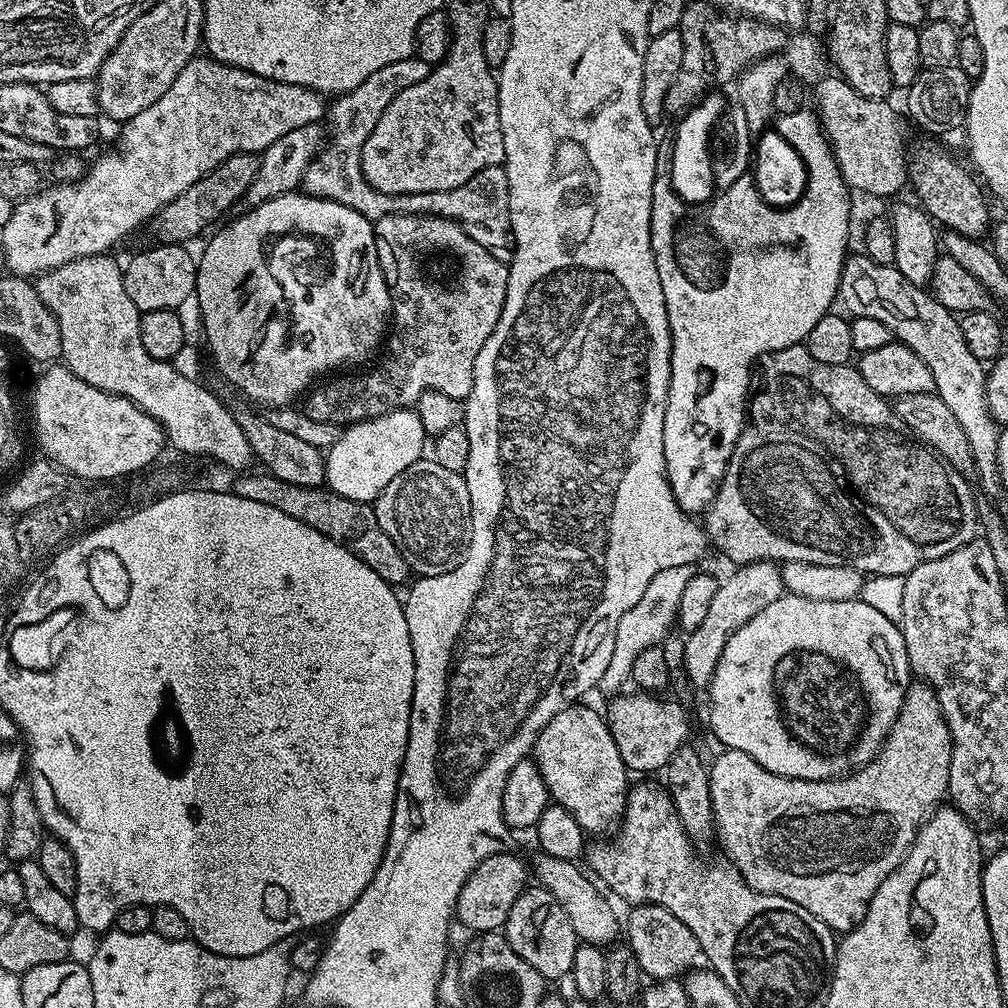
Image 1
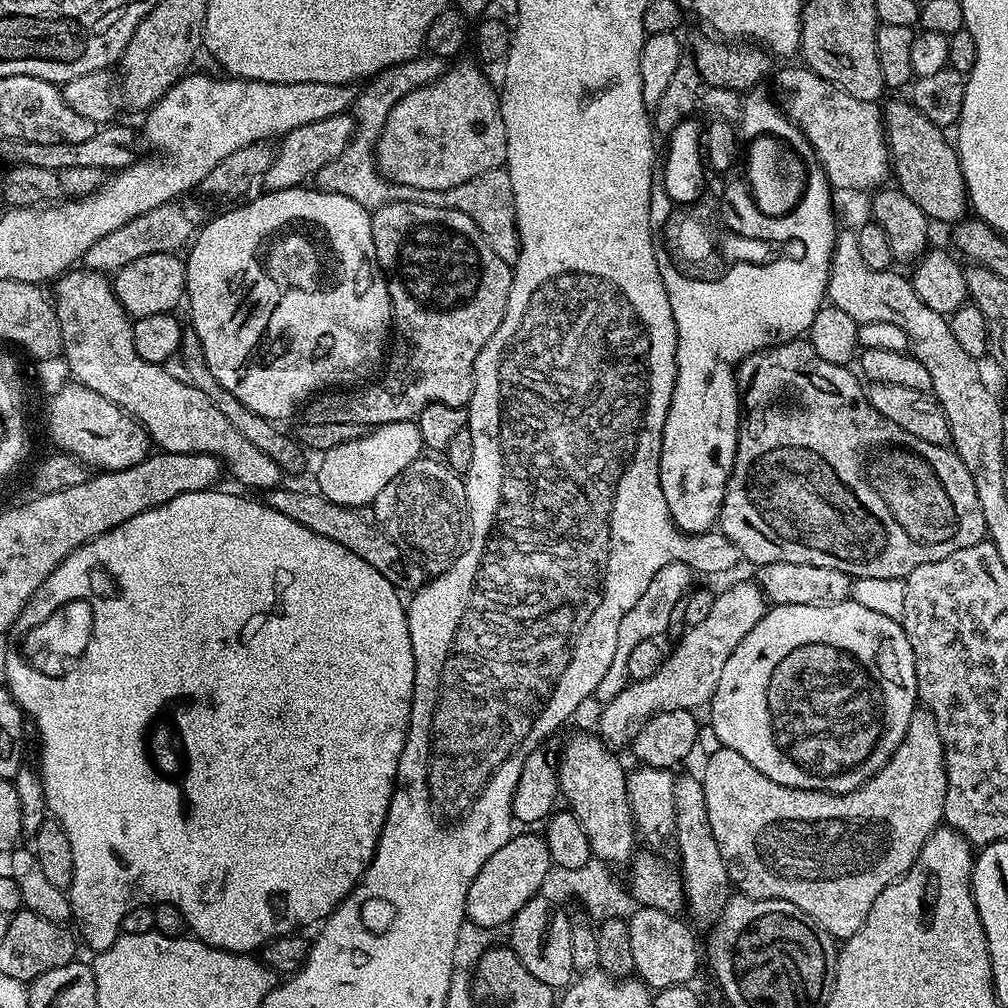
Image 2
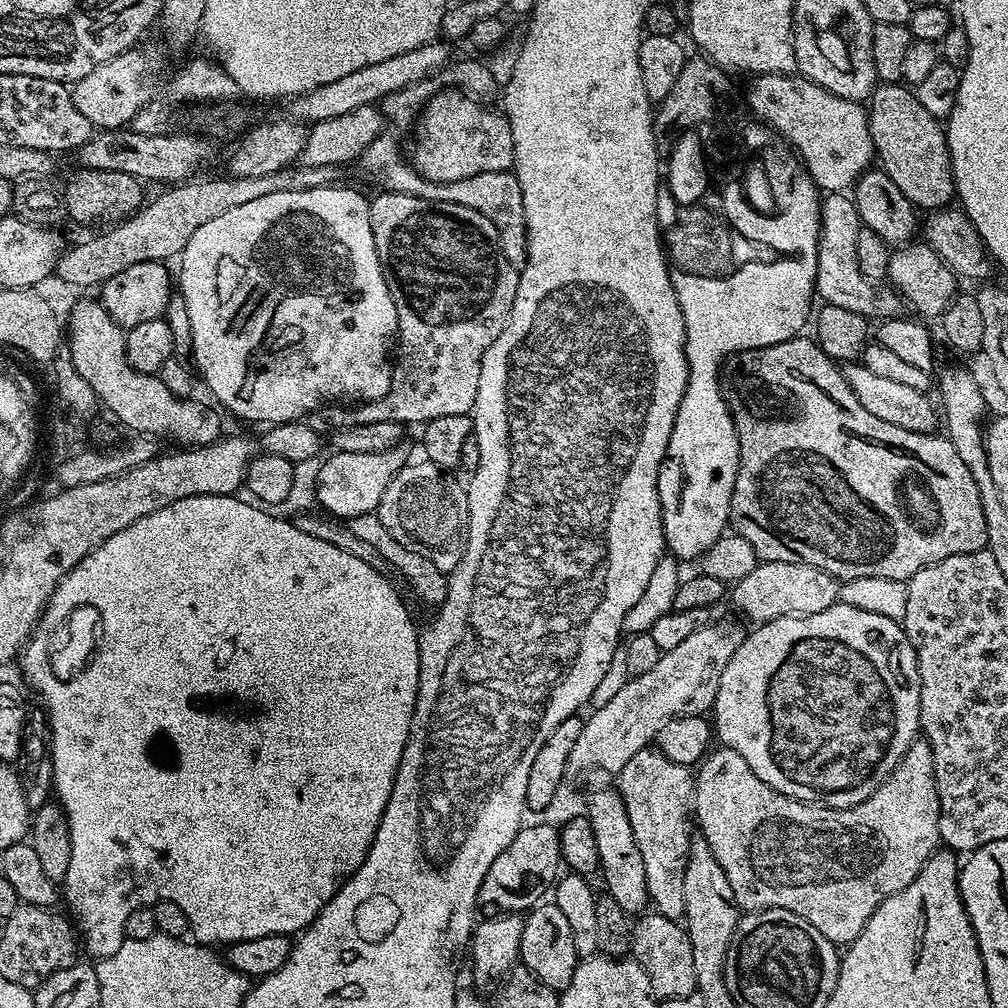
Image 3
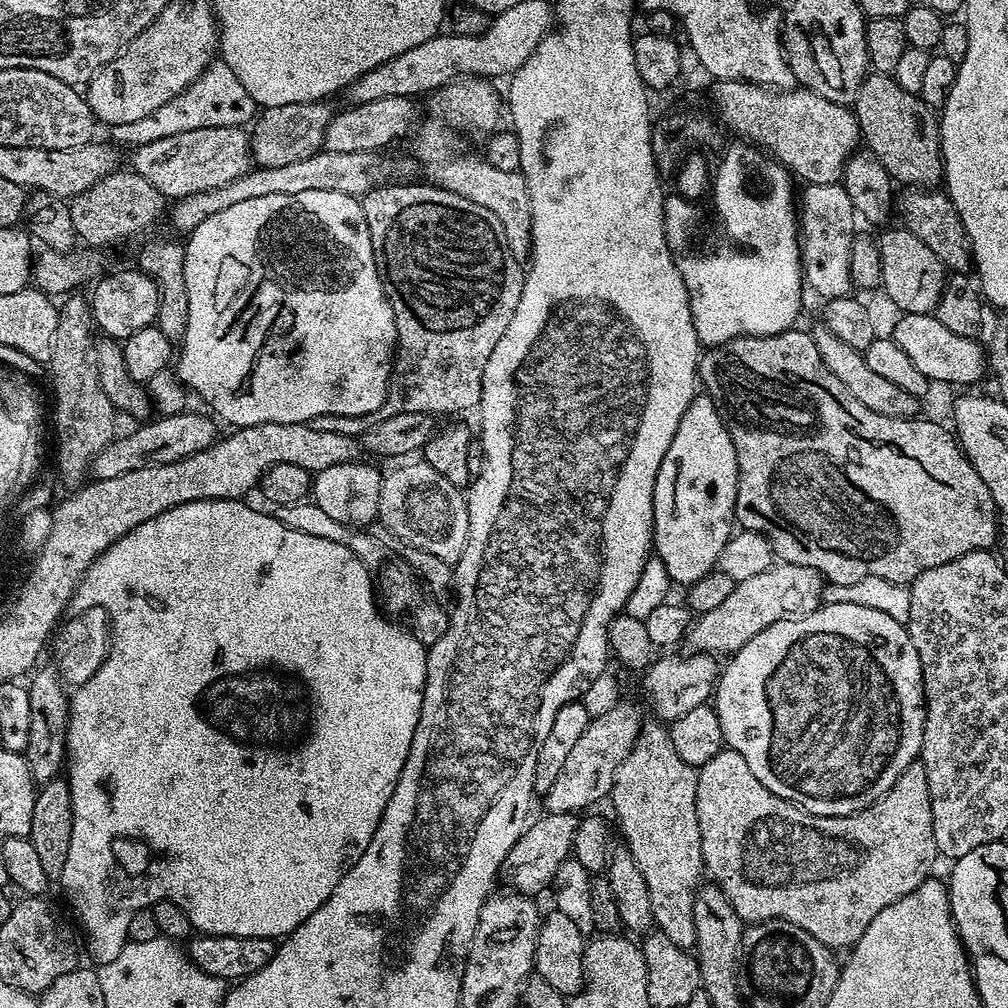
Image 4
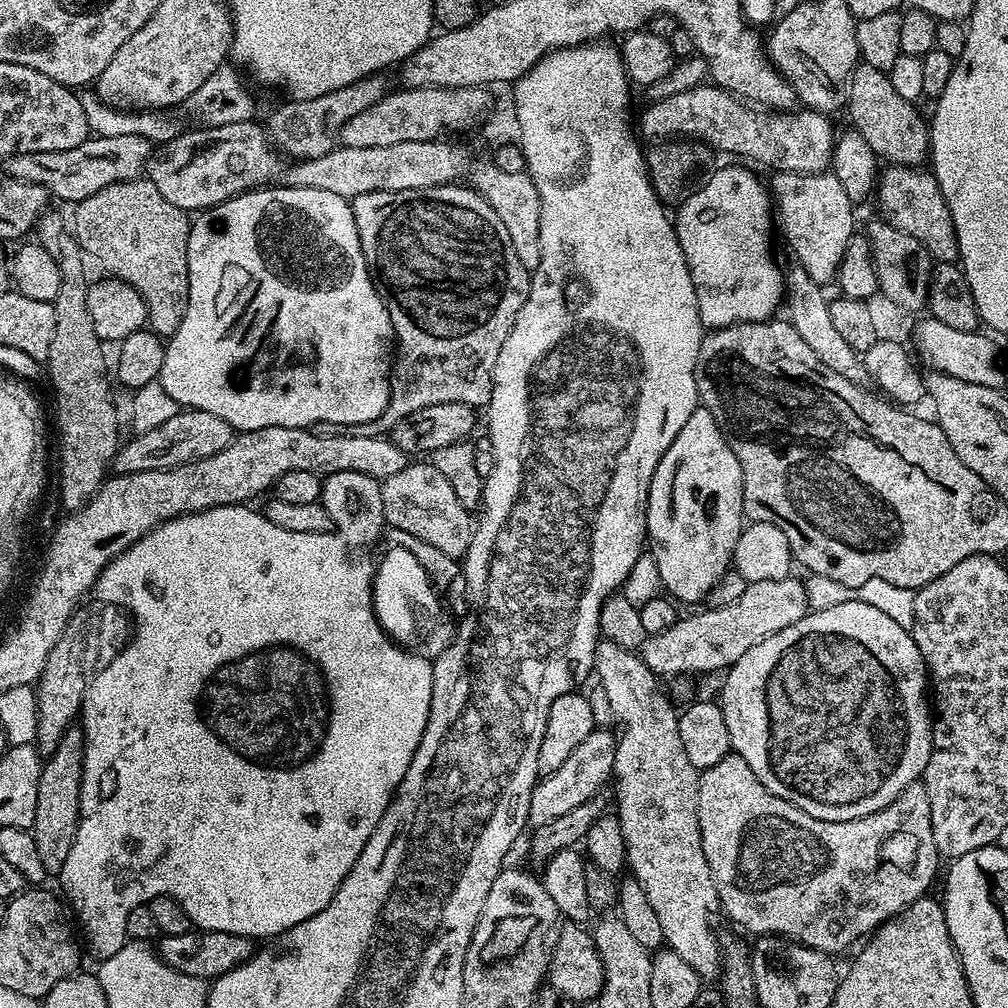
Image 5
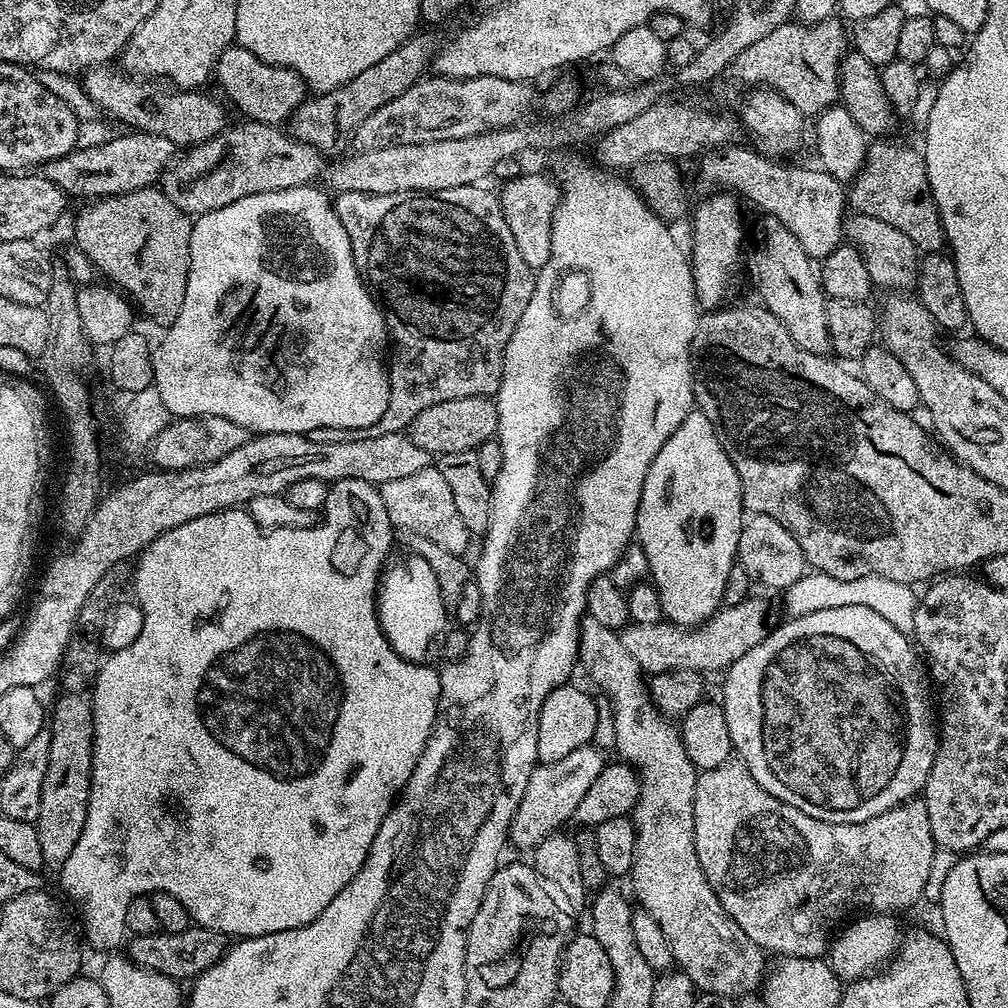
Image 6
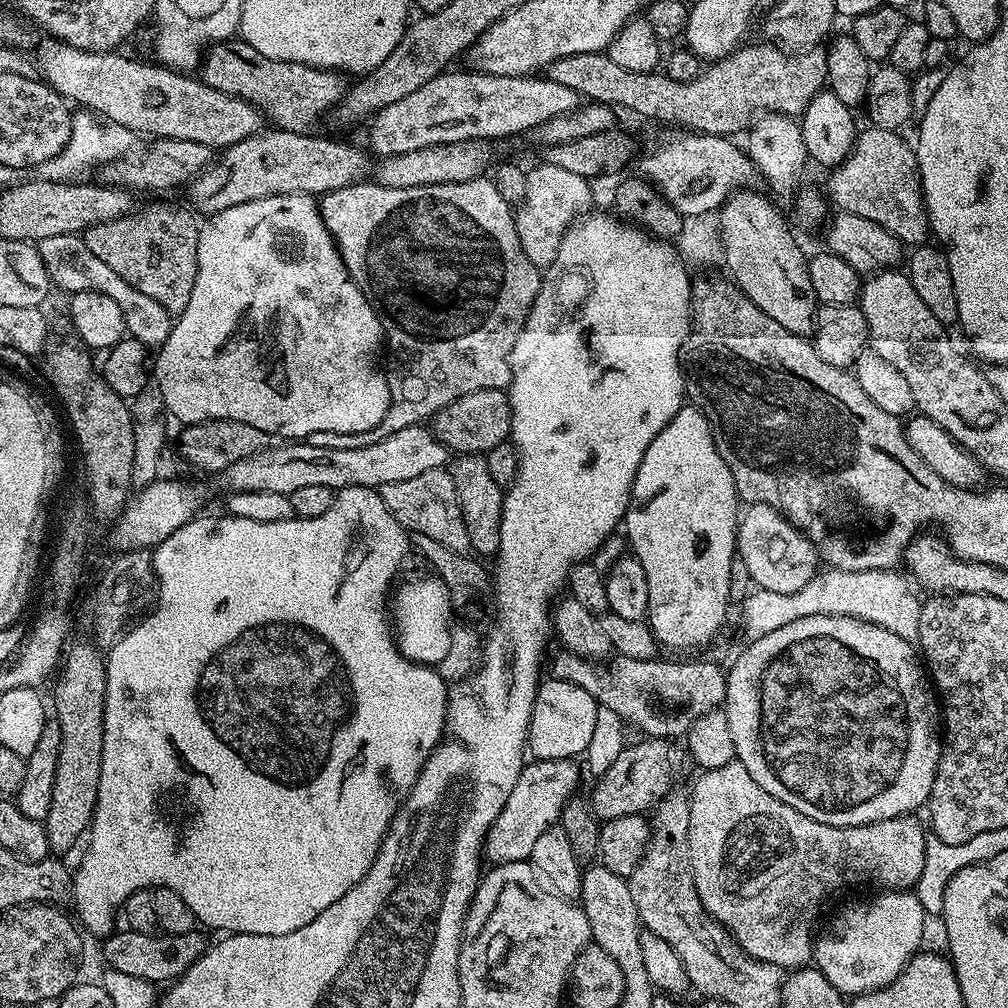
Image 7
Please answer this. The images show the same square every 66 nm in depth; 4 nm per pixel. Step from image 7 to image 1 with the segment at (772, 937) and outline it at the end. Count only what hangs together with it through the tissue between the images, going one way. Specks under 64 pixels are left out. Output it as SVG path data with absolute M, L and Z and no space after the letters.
M923 682L913 683L909 687L902 702L902 710L875 758L865 768L841 776L839 780L799 780L798 778L786 778L778 774L770 774L770 770L758 766L758 762L754 762L754 758L750 758L750 754L742 754L742 750L724 748L717 754L716 761L711 761L708 770L715 835L718 840L720 836L720 844L724 847L723 855L731 860L733 866L739 870L742 878L754 891L790 898L790 902L798 902L798 906L802 906L802 910L810 910L810 914L814 914L814 918L826 922L826 926L831 928L833 933L846 933L860 925L866 910L870 906L870 898L874 898L878 886L882 886L882 882L886 882L886 878L890 878L892 871L903 862L904 856L914 842L914 838L920 832L920 827L928 821L928 817L936 811L941 801L947 797L951 753L952 739L950 738L950 730L946 726L946 718L942 714L934 690Z

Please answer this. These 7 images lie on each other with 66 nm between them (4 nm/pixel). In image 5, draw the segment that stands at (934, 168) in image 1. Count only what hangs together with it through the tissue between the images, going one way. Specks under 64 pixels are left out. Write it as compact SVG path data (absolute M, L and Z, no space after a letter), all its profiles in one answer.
M859 63L852 72L852 80L848 84L848 102L846 105L846 113L852 119L851 127L858 133L862 134L862 138L869 143L872 150L879 159L888 160L887 163L906 165L908 167L919 167L923 165L929 157L931 151L931 129L929 121L922 113L916 109L917 105L911 100L902 98L902 94L898 94L898 90L894 90L894 82L889 73L882 70L874 70L874 66L866 63Z

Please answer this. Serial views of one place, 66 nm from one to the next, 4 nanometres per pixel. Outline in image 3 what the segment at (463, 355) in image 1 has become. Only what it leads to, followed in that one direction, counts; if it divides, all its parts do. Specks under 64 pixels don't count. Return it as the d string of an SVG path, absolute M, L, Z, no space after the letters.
M381 191L380 196L372 196L368 209L370 210L370 230L374 234L374 246L376 247L376 253L378 254L378 262L382 266L382 274L386 278L386 286L390 290L390 298L394 298L394 310L398 310L398 330L396 335L398 337L398 351L394 356L394 363L392 365L392 381L390 382L390 390L382 398L377 400L366 400L363 402L353 403L351 406L321 406L315 408L314 411L309 412L306 417L306 422L310 426L310 430L321 434L331 434L336 431L340 431L346 426L366 426L366 422L398 422L405 426L411 426L411 424L417 424L417 426L423 426L428 423L429 420L434 418L442 418L445 414L462 414L463 416L469 415L474 406L474 402L478 398L478 378L482 374L482 358L486 354L486 350L494 342L494 338L498 338L498 334L502 334L502 330L506 326L508 321L508 315L510 310L514 306L514 294L518 294L518 282L520 281L520 273L512 263L510 263L505 257L503 252L500 251L497 241L494 239L496 236L496 227L494 222L490 222L490 218L486 218L486 214L478 214L478 210L470 210L470 206L458 206L454 202L438 202L437 200L427 200L426 198L418 198L417 196L411 196L410 194L394 194L393 192Z

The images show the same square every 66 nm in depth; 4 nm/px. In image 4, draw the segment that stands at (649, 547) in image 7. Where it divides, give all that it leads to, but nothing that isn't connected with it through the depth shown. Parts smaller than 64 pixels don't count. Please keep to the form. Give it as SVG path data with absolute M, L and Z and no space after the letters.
M697 395L678 422L678 434L674 434L654 482L652 547L662 558L673 585L698 582L717 567L726 542L734 534L737 494L738 458L731 431L708 395Z

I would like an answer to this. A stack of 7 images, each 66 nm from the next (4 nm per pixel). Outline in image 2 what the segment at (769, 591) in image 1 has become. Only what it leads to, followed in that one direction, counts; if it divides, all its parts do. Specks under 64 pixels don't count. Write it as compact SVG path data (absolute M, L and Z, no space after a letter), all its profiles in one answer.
M744 580L741 584L732 584L725 592L720 592L706 608L700 624L693 624L688 633L676 644L673 652L667 653L664 665L649 680L637 680L629 683L610 701L603 705L600 712L598 735L605 744L613 749L627 745L636 735L639 725L645 724L657 712L670 710L700 710L712 699L714 690L718 690L718 678L722 678L722 669L730 654L738 650L738 642L758 626L764 613L770 607L759 583Z

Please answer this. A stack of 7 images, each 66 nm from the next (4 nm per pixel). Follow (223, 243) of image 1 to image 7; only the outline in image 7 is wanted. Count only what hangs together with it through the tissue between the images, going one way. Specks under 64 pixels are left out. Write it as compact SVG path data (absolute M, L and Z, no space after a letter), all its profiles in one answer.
M282 194L282 195L281 195L281 196L271 196L271 197L270 197L270 198L258 198L258 199L257 199L257 200L255 200L255 201L254 201L254 202L242 202L242 206L230 206L230 207L229 207L229 208L227 208L227 209L226 209L226 210L222 210L222 211L221 211L221 212L213 212L213 213L211 213L211 215L209 215L209 216L208 216L208 217L207 217L207 219L205 219L205 220L208 220L208 221L206 221L206 222L205 222L205 221L203 221L203 224L202 224L202 227L201 227L201 230L200 230L200 237L199 237L199 238L198 238L198 258L197 258L197 259L196 259L196 277L195 277L195 278L194 278L194 291L192 291L192 292L191 292L191 294L190 294L190 302L186 302L186 310L182 310L182 311L181 311L181 312L179 312L179 314L178 314L178 315L177 315L177 316L176 316L176 317L175 317L175 320L174 320L174 323L173 323L173 326L172 326L172 329L171 329L171 330L170 330L170 334L169 334L169 335L168 335L168 337L167 337L167 338L166 338L166 342L165 342L165 343L164 343L164 344L161 344L161 345L160 345L160 347L159 347L159 349L158 349L158 351L157 351L157 352L156 352L156 353L155 353L155 356L154 356L154 384L157 384L157 386L158 386L158 387L160 387L160 396L161 396L161 398L162 398L162 399L164 399L164 404L165 404L165 406L166 406L166 407L168 407L168 412L169 412L169 414L170 414L170 415L172 415L172 416L173 416L173 418L174 418L174 419L176 419L176 420L181 420L181 421L180 421L180 422L179 422L179 423L180 423L180 424L181 424L181 425L184 425L184 426L187 426L187 425L190 425L190 424L197 424L197 423L198 423L198 422L202 422L202 421L203 421L203 420L222 420L222 419L233 419L233 420L234 420L234 422L246 422L246 423L249 423L249 424L250 424L250 426L254 426L254 427L258 427L258 429L259 429L259 430L262 430L262 431L264 431L264 432L267 432L267 433L269 433L269 434L271 434L271 435L272 435L272 436L273 436L273 437L276 437L276 436L280 436L280 437L276 437L276 438L316 438L316 437L319 437L319 436L316 436L316 435L318 435L318 434L319 434L319 432L333 432L333 434L334 434L334 435L336 435L336 436L352 436L352 435L354 435L354 434L355 434L355 432L356 432L356 435L357 435L357 434L362 434L362 433L364 433L364 432L365 432L365 431L366 431L366 430L370 430L370 429L371 429L371 428L373 428L373 427L374 427L374 426L378 426L378 422L382 422L382 418L386 418L386 410L387 410L387 409L388 409L388 407L389 407L389 406L390 406L390 390L389 390L389 389L388 389L388 378L387 378L387 375L386 375L386 372L385 372L385 369L384 369L384 368L383 368L383 367L382 367L382 368L381 368L381 369L380 369L380 348L381 348L381 352L382 352L382 345L383 345L383 344L384 344L384 343L385 343L385 340L386 340L386 333L385 333L385 331L384 331L384 328L383 328L383 327L382 327L382 325L380 325L380 319L378 319L378 318L377 318L377 317L376 317L376 311L375 311L375 310L374 310L374 309L373 309L373 308L372 308L372 307L371 307L371 306L370 306L370 302L369 302L369 301L368 301L368 300L367 300L367 299L366 299L366 297L364 297L364 295L363 295L363 294L362 294L362 290L358 290L358 286L357 286L357 285L356 285L356 283L355 283L355 282L353 282L353 281L352 281L352 279L351 279L351 278L350 278L350 274L349 274L349 273L348 273L348 271L347 271L347 270L346 270L346 266L345 266L345 265L344 265L344 260L343 260L343 259L341 259L341 257L340 257L340 254L339 254L339 252L337 252L337 250L336 250L336 243L335 243L335 241L334 241L334 240L333 240L333 239L332 239L332 236L331 236L331 235L329 235L329 233L328 233L328 232L327 232L327 230L326 230L326 229L325 229L325 226L324 226L324 220L323 220L323 219L321 219L321 217L320 217L320 210L319 210L319 207L318 207L318 204L317 204L317 201L316 201L316 200L315 200L315 199L313 199L313 197L310 197L310 196L303 196L303 195L302 195L302 194Z

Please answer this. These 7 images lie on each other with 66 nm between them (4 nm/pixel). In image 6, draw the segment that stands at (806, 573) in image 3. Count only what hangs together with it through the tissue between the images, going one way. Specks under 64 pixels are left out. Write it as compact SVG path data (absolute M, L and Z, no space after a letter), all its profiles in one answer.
M749 598L738 602L738 606L724 606L710 619L694 628L682 628L671 622L659 624L633 624L619 629L622 646L634 657L634 662L648 674L694 670L701 674L723 673L746 650L758 646L770 631L768 604L764 600Z

